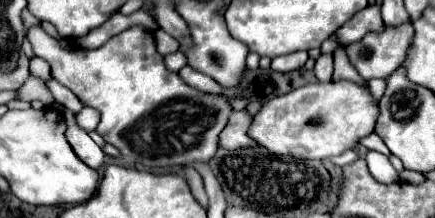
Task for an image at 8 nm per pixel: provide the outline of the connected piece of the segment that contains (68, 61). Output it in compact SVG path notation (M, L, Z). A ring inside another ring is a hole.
M39 24L27 30L27 40L35 56L43 58L51 66L51 76L67 86L85 106L91 106L101 112L101 122L97 126L97 134L105 138L105 142L113 144L121 150L125 160L135 164L143 164L147 168L171 168L171 166L189 166L195 162L209 162L211 156L219 148L219 134L227 124L231 114L231 106L225 96L203 94L191 86L187 86L179 74L169 72L163 64L163 56L155 50L153 32L133 26L111 40L107 40L101 48L95 50L65 50L59 46L55 38L51 38Z

